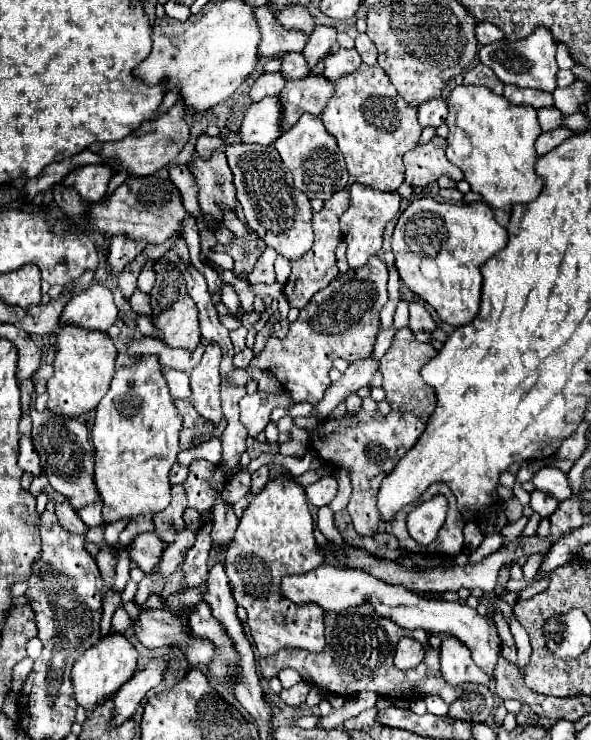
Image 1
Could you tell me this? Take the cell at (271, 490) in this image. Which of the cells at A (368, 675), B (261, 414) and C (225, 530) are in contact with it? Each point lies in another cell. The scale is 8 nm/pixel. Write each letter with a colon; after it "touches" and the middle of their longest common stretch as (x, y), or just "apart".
A: touches (303, 648)
B: apart
C: touches (234, 534)

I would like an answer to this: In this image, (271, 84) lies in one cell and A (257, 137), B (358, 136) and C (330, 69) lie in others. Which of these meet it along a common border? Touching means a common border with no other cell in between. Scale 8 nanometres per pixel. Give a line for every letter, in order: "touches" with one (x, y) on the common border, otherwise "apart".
A: touches (265, 97)
B: apart
C: apart

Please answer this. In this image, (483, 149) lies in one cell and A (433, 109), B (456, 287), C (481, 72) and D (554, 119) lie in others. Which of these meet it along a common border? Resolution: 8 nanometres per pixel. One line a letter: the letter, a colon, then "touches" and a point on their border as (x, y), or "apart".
A: touches (447, 109)
B: touches (487, 204)
C: touches (485, 87)
D: touches (538, 122)

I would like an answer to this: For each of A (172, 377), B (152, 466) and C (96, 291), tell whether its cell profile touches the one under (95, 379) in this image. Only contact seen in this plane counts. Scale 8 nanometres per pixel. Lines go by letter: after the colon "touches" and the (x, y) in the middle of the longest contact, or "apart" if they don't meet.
A: apart
B: touches (107, 391)
C: touches (84, 327)

